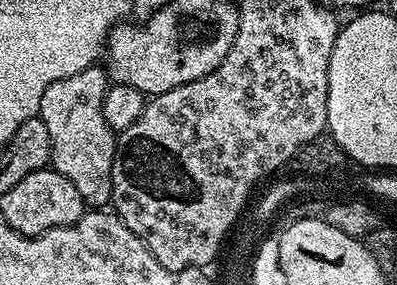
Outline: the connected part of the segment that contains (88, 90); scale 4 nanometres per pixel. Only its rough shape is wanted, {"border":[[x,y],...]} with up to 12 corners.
{"border":[[86,67],[41,93],[50,166],[84,204],[111,202],[109,76]]}

